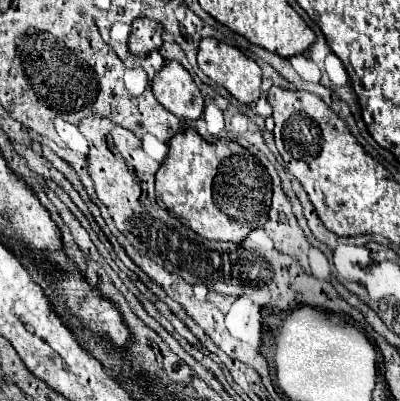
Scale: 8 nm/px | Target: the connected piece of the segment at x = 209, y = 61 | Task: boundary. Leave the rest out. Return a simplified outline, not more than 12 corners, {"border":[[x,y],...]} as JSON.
{"border":[[202,38],[198,66],[242,104],[262,94],[260,66]]}

